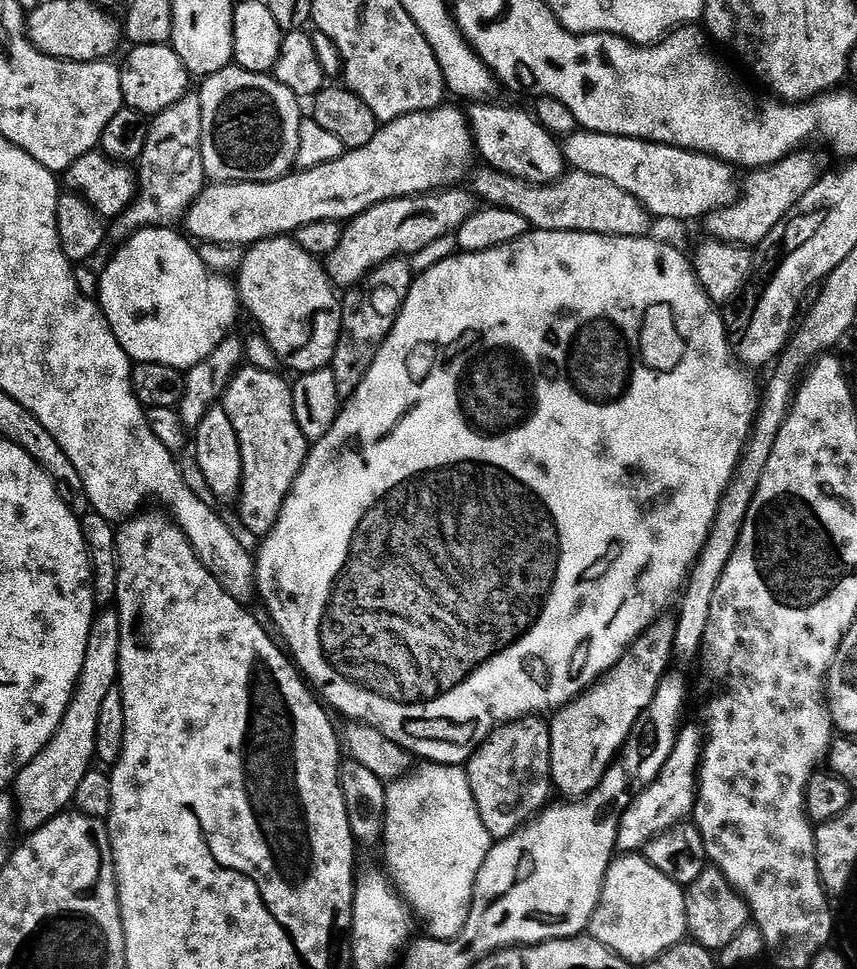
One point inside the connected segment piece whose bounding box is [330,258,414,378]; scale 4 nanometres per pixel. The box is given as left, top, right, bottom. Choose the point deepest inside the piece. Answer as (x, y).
(367, 322)

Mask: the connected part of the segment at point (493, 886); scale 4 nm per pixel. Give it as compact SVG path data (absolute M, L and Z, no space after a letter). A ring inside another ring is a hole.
M665 675L663 682L658 686L654 702L648 707L648 733L641 738L640 748L634 749L624 761L621 759L620 768L609 767L591 793L590 800L596 805L584 804L588 802L553 803L529 820L519 832L493 843L486 862L482 862L482 870L478 870L472 905L462 933L463 939L466 938L472 943L474 951L488 952L491 948L512 948L515 944L531 946L551 940L565 940L571 936L582 936L589 931L592 915L596 912L603 894L607 870L618 852L616 839L619 834L620 817L617 813L628 809L630 797L634 792L632 779L636 776L637 785L643 786L660 777L660 772L666 766L682 732L680 715L684 712L684 680L680 676L672 675ZM600 804L613 804L617 813L607 812Z

